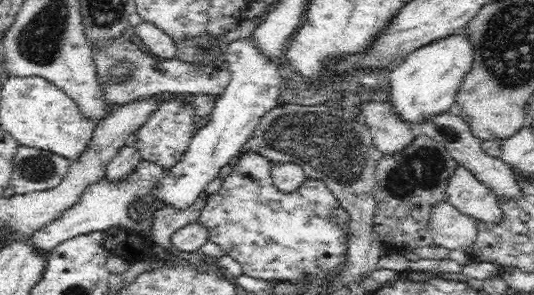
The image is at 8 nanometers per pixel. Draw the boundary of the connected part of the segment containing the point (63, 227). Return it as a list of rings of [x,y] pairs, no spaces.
[[[141,159],[140,163],[127,175],[128,177],[124,181],[120,181],[120,183],[113,183],[102,177],[98,183],[92,183],[90,187],[86,187],[81,200],[75,206],[69,207],[54,221],[35,231],[29,237],[32,246],[36,250],[40,250],[40,252],[50,253],[54,247],[71,237],[94,231],[106,231],[112,226],[124,226],[126,229],[134,229],[143,235],[151,237],[152,232],[137,223],[135,217],[131,215],[131,206],[135,202],[139,202],[139,200],[150,200],[150,193],[157,189],[162,179],[167,177],[166,173],[168,173],[168,170],[160,168],[160,165]]]

